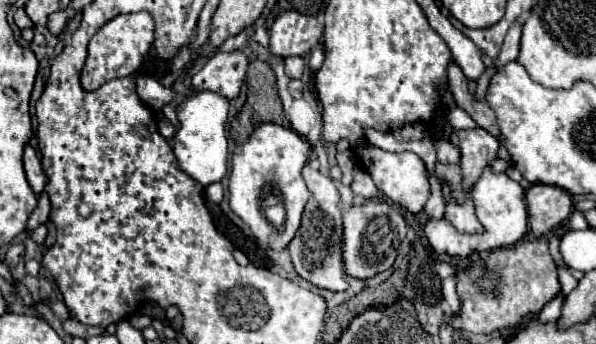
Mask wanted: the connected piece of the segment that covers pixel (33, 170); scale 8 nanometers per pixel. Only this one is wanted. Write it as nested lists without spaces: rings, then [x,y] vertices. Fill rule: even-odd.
[[[25,146],[23,164],[25,164],[25,174],[27,174],[27,180],[29,180],[31,188],[33,188],[33,192],[35,192],[35,194],[41,194],[41,190],[45,188],[47,178],[45,178],[45,174],[43,174],[41,162],[39,162],[39,158],[37,158],[37,154],[35,154],[35,150],[33,150],[31,146]]]

